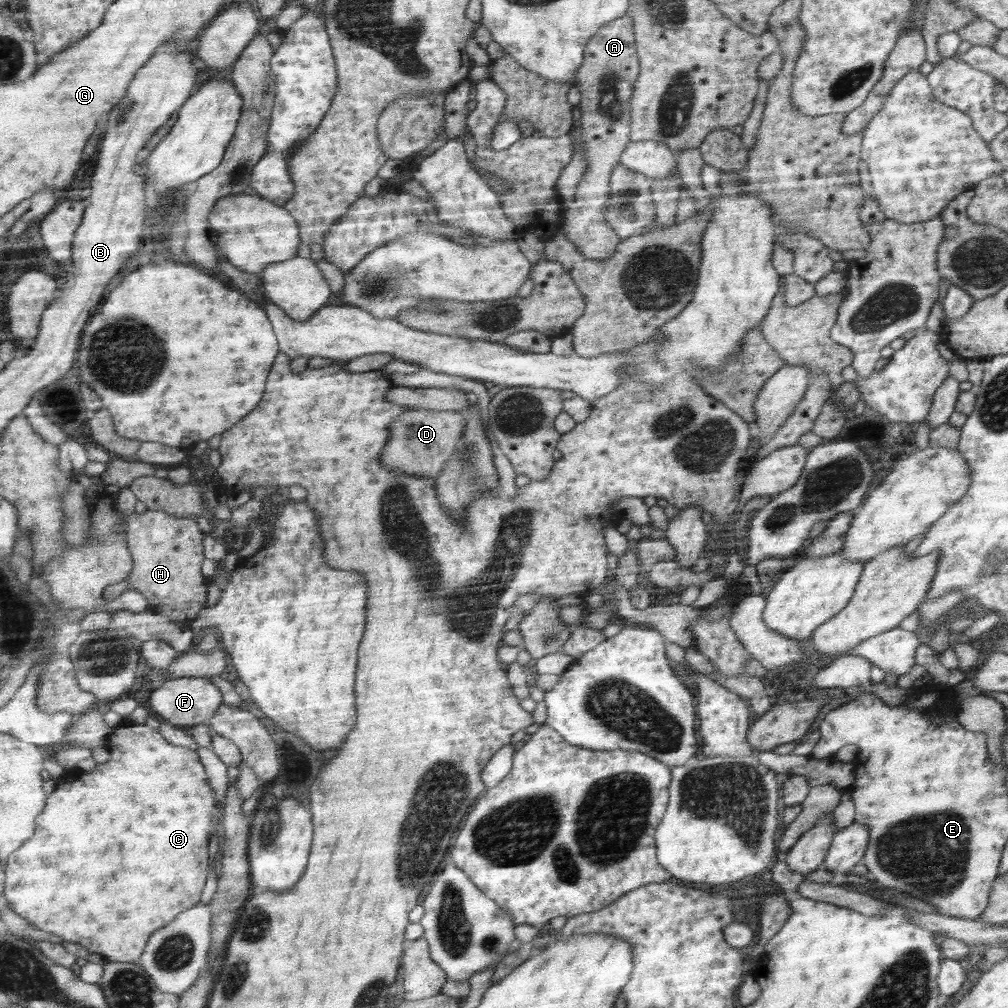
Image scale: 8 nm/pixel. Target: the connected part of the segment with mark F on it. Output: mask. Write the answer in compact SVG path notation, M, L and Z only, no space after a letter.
M183 677L170 679L162 687L155 688L150 703L153 710L172 725L193 728L215 718L220 708L224 706L224 694L208 677Z

